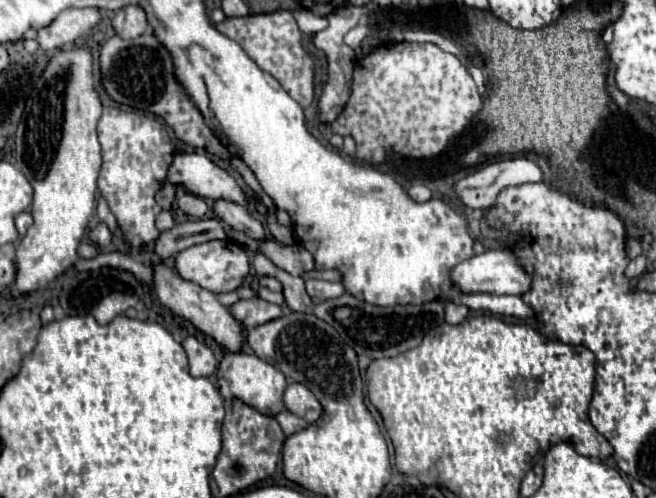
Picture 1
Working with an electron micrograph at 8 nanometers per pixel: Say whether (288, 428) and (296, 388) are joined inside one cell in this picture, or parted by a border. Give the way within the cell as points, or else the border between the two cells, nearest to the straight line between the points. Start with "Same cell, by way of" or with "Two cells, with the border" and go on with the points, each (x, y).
Two cells, with the border (286, 410), (291, 411), (291, 413), (294, 413), (299, 417), (302, 417), (305, 421), (308, 421), (310, 424)

